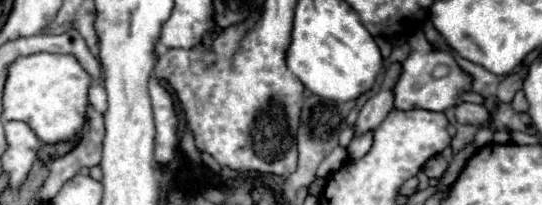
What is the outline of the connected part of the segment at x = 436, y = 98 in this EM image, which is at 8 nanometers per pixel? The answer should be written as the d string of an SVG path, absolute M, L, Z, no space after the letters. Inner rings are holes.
M415 32L407 40L407 44L411 46L411 52L407 60L403 62L403 72L395 86L395 108L399 110L423 108L423 110L433 110L433 112L443 112L447 108L453 108L457 104L459 94L471 88L473 76L467 74L463 68L459 68L451 52L433 48L427 42L423 32Z

